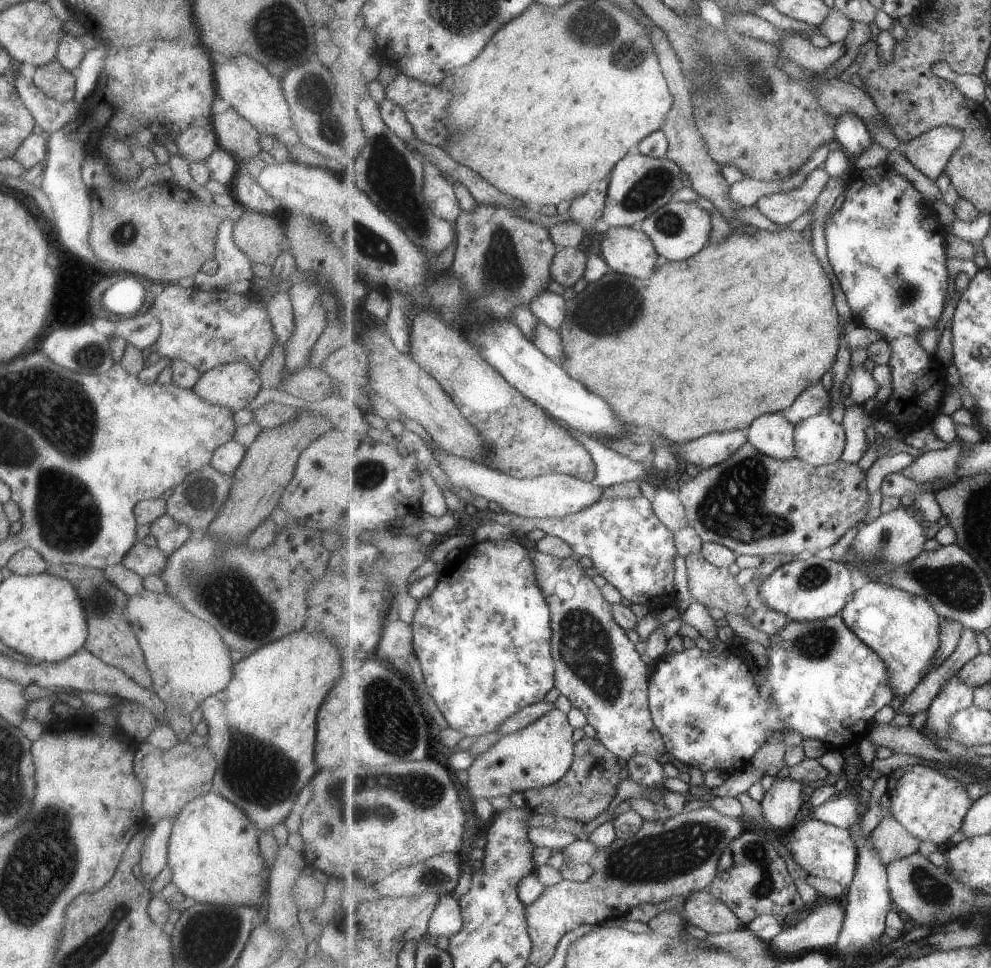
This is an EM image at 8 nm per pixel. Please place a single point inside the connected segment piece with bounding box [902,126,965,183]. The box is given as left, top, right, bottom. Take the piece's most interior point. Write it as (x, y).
(929, 153)

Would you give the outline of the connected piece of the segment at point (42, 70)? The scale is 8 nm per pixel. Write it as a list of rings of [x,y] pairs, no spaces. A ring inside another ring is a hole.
[[[55,59],[37,67],[32,81],[50,99],[67,102],[74,98],[74,74],[65,70]]]

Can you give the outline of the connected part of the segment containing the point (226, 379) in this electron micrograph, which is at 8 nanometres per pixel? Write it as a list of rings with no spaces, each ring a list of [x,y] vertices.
[[[238,362],[222,364],[201,373],[191,390],[207,404],[235,412],[247,409],[260,388],[257,371]]]

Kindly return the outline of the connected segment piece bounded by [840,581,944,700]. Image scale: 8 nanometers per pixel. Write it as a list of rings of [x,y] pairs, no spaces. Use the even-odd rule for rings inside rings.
[[[869,581],[853,592],[840,615],[849,628],[885,660],[889,666],[889,684],[899,699],[911,694],[930,673],[929,670],[935,667],[933,658],[941,648],[944,622],[925,596],[886,583]]]

